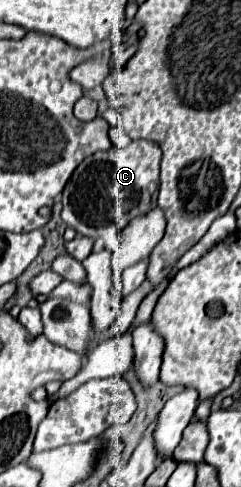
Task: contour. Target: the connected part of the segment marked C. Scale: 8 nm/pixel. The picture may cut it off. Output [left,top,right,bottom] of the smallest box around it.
[62,140,162,238]

